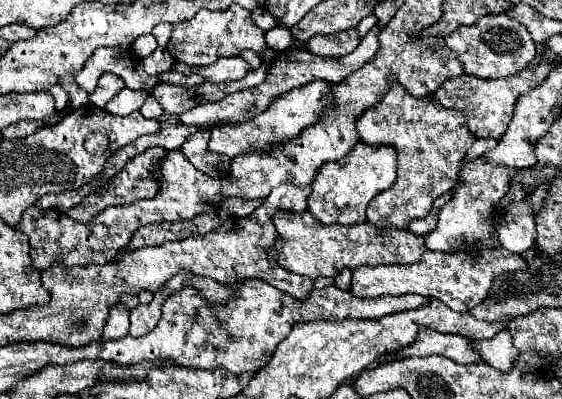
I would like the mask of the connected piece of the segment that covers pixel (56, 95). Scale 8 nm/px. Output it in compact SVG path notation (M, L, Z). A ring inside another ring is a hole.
M53 87L53 89L49 89L49 93L55 99L55 109L63 111L67 107L67 103L69 103L69 95L65 91L61 91L61 87Z

